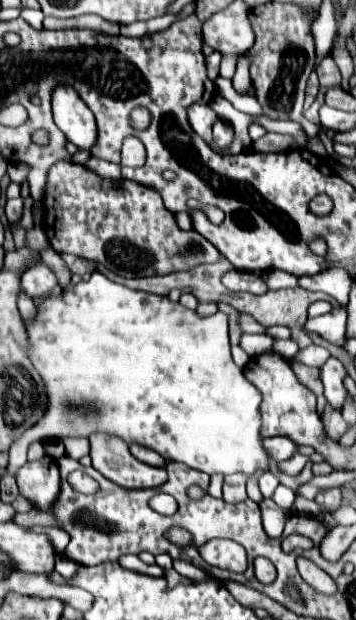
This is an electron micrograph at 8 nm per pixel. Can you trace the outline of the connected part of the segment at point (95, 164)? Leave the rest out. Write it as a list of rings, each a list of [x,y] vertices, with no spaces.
[[[91,157],[87,161],[87,169],[95,171],[97,175],[101,175],[105,179],[119,179],[121,177],[121,167],[119,165],[109,163],[109,161],[103,161],[103,159],[95,159],[95,157]]]

